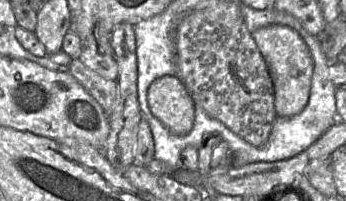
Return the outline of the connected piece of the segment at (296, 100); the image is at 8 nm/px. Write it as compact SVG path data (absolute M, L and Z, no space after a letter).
M284 25L262 27L252 36L272 78L276 115L292 117L300 114L309 101L313 75L313 59L306 43L295 30Z

